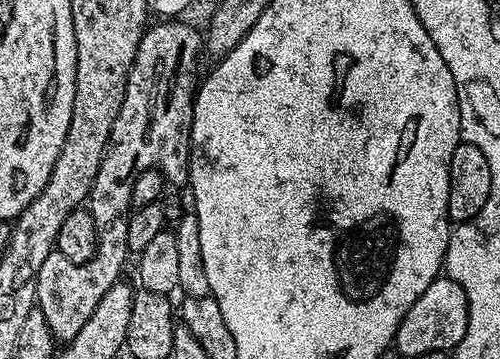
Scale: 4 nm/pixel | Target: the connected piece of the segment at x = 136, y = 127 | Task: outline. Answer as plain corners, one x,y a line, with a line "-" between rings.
164,19
159,23
161,25
149,24
138,43
134,63
128,72
126,95
122,99
118,119
114,119
108,146
102,155
102,167
98,167
94,187
86,202
87,208
92,210
96,228
96,253
89,261
79,265
70,263
70,259
54,251
40,268
36,286
36,305
42,311
57,342
72,341
90,319
90,315
94,314
94,309
102,297
125,276
124,264
127,263
128,257
130,258
130,239
126,236
126,227
132,209
132,188
137,175
147,169
158,169
169,186
188,185
188,157
192,154
192,105
196,102
198,88
196,64
200,61
200,53
202,57
202,33
194,26
187,25
184,19

